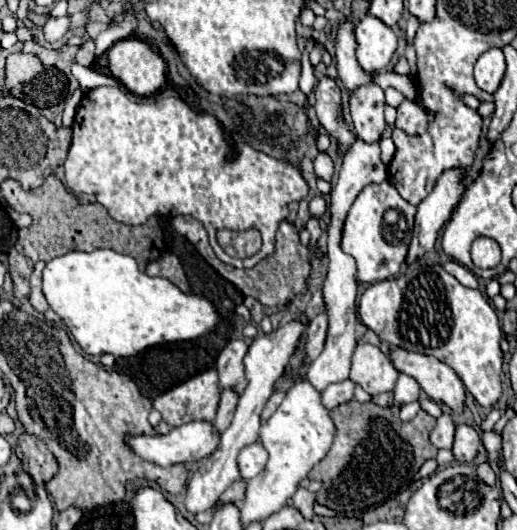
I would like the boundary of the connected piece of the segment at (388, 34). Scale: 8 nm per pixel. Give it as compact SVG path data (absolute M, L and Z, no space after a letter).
M364 16L356 26L358 62L366 72L386 68L396 52L396 34L378 18Z

